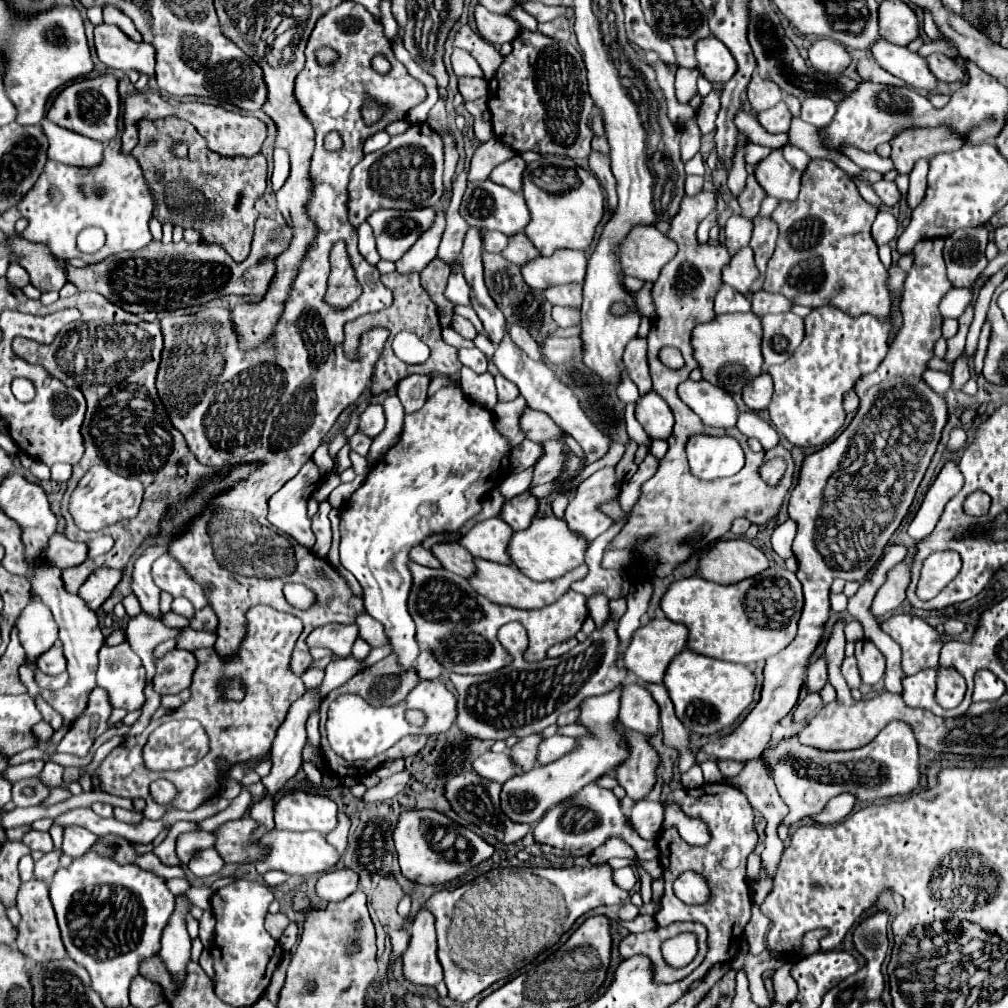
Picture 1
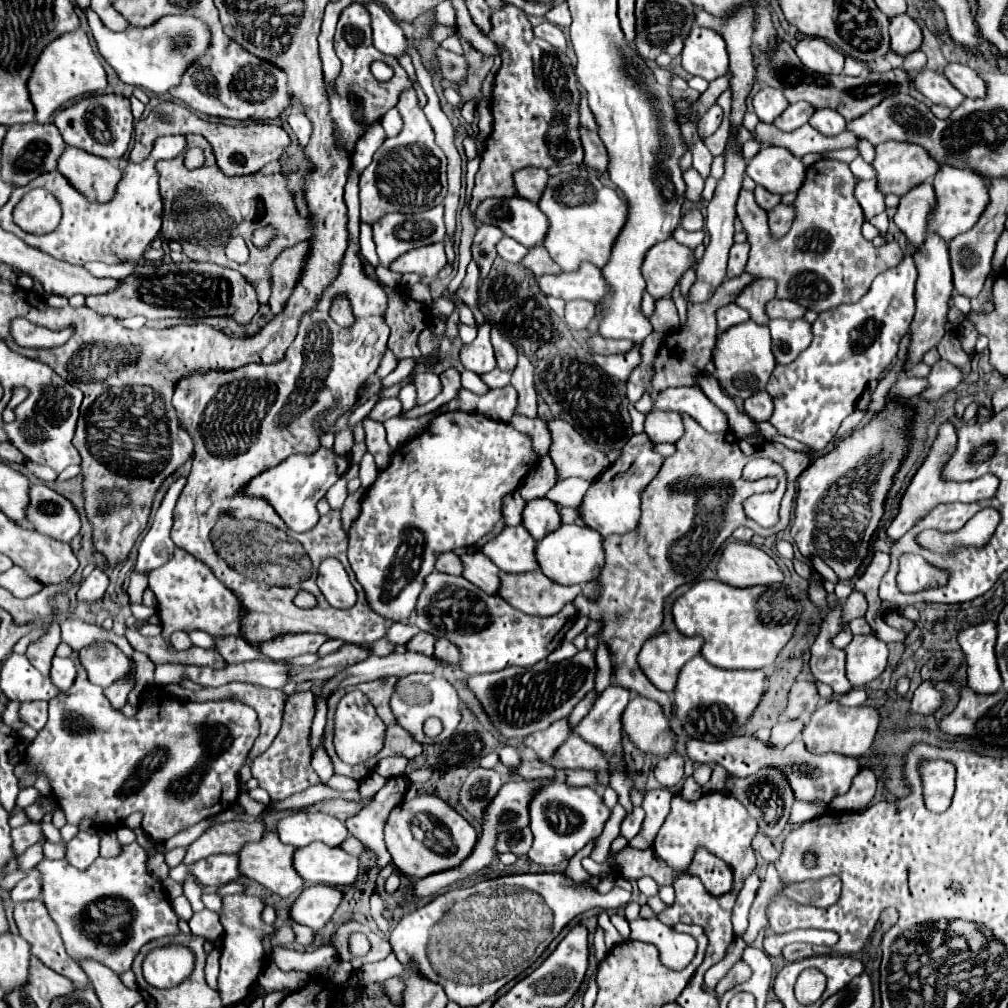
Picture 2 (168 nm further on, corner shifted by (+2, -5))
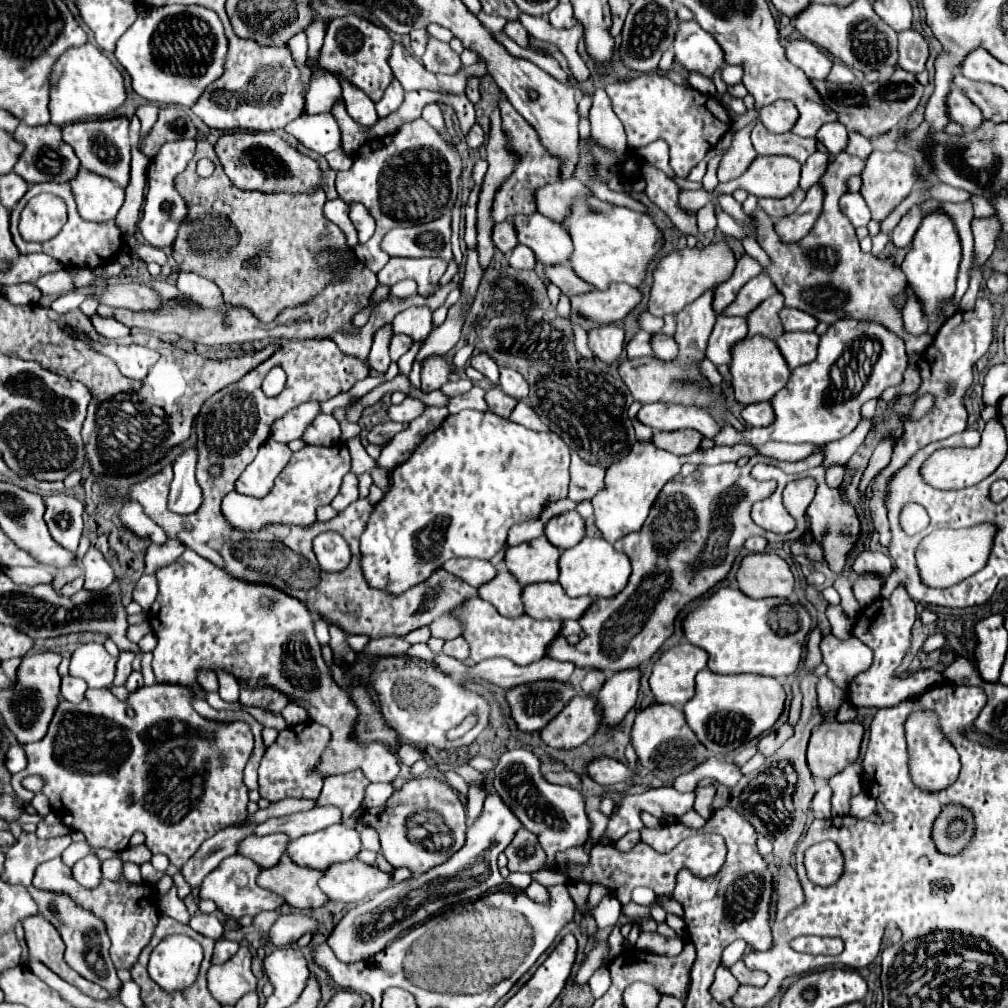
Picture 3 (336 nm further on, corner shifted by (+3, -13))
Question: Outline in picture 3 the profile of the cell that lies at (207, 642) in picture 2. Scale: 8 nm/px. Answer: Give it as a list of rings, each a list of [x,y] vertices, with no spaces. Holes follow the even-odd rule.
[[[218,670],[218,680],[220,680],[220,698],[226,702],[238,702],[240,698],[240,686],[236,682],[236,678],[224,670]]]

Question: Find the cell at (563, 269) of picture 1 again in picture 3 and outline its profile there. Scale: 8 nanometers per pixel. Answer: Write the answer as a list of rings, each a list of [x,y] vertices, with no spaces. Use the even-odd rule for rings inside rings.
[[[610,286],[608,290],[594,290],[580,298],[570,298],[572,310],[596,324],[614,324],[632,314],[644,294],[632,286]]]

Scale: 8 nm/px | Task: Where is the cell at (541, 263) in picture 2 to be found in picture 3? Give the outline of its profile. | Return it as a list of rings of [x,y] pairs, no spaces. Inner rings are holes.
[[[568,264],[548,266],[546,276],[548,276],[550,282],[554,282],[568,296],[578,296],[578,294],[586,294],[586,292],[594,290],[594,286],[584,282]]]

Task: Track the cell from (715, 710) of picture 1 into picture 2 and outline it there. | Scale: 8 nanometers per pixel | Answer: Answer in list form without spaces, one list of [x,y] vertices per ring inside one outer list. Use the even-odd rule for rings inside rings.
[[[695,656],[679,672],[675,686],[675,716],[689,738],[719,742],[737,732],[755,712],[763,696],[763,686],[763,670],[721,670],[711,666],[705,658]]]

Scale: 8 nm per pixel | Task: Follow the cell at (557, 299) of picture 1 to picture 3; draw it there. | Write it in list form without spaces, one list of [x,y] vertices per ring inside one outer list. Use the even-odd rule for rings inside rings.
[[[598,326],[588,332],[590,350],[604,364],[616,364],[624,352],[624,330],[618,326]]]

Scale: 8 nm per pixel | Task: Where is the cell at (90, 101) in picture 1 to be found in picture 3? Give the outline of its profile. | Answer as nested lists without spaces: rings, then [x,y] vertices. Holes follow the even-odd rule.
[[[126,118],[74,122],[74,124],[68,124],[62,128],[62,136],[64,136],[64,142],[68,142],[76,150],[76,156],[80,158],[82,168],[86,168],[98,176],[104,176],[122,188],[128,186],[128,182],[130,182],[130,136],[128,136],[128,120]]]

